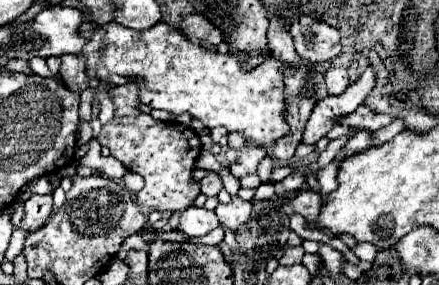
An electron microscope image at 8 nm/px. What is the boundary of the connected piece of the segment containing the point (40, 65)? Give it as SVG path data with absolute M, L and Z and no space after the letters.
M36 57L36 61L28 61L28 62L29 62L29 66L33 70L33 72L38 74L39 76L41 76L43 78L45 78L45 77L55 78L60 81L63 81L63 79L59 73L54 74L49 70L45 59Z

